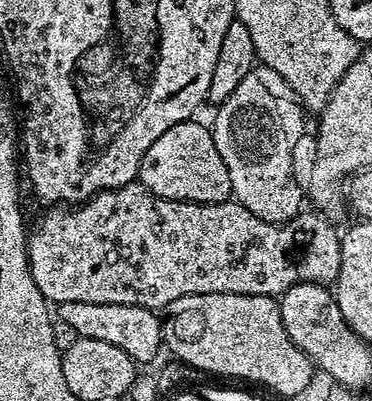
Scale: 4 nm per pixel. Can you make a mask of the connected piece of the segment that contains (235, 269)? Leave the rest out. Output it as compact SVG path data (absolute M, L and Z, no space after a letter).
M132 183L120 189L98 193L82 207L51 207L44 217L30 226L27 234L27 258L31 264L33 283L37 283L37 291L51 303L113 303L114 305L136 305L156 311L166 310L173 299L181 299L185 295L209 295L210 293L232 293L233 295L265 295L280 298L289 287L297 283L330 284L340 271L339 231L323 217L320 212L307 213L300 211L292 221L274 225L265 219L257 219L253 211L249 211L239 201L228 199L221 203L193 203L192 201L170 201L164 197L153 195L144 185Z

